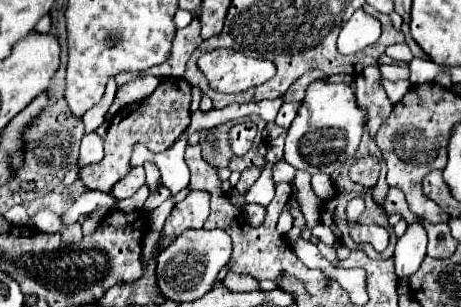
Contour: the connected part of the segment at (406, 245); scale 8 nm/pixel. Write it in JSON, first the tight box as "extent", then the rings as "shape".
{"extent":[394,223,426,283],"shape":[[[420,223],[408,225],[406,233],[398,239],[394,251],[396,263],[396,279],[398,283],[408,283],[410,275],[414,275],[426,257],[426,231]]]}

